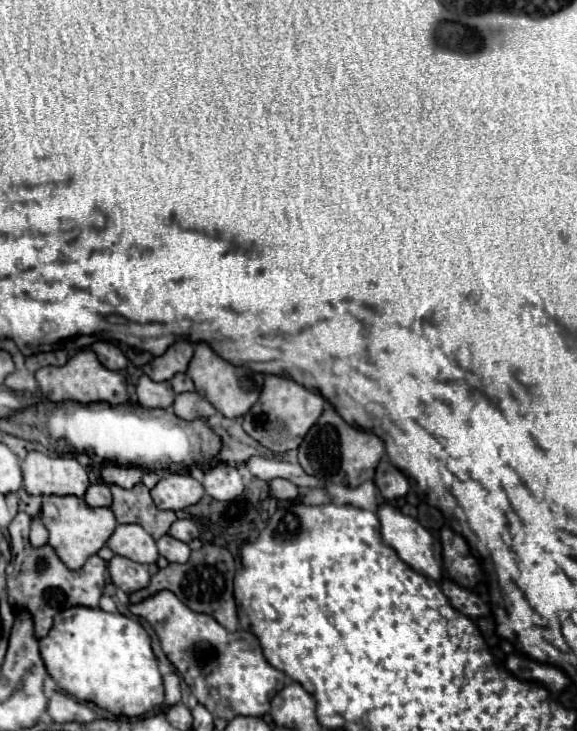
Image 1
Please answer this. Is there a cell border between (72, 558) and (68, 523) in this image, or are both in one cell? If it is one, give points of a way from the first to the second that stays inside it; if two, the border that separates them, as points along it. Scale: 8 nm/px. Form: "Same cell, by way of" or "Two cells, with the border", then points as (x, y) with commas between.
Same cell, by way of (70, 541)

